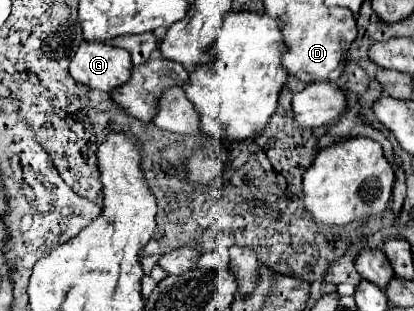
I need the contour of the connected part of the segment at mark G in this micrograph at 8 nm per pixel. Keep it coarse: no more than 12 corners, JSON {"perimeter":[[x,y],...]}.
{"perimeter":[[83,41],[69,65],[81,85],[113,91],[129,81],[131,57]]}

